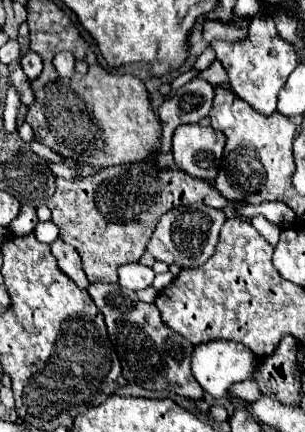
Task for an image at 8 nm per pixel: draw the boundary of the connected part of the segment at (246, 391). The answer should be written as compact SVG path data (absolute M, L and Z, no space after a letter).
M243 380L233 384L233 388L229 388L229 398L233 400L243 400L243 402L255 402L261 396L259 386L255 380Z

